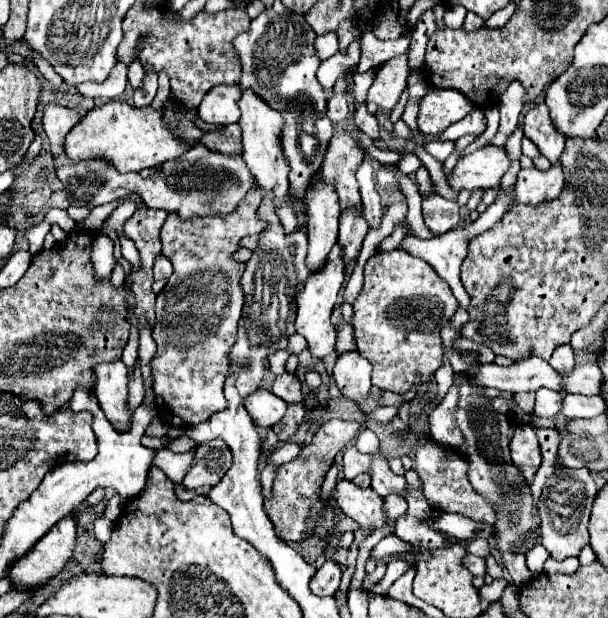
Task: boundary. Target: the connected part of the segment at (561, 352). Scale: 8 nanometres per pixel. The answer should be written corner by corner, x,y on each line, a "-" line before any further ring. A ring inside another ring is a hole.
570,343
556,347
556,351
552,353
552,359
548,363
560,373
568,373
568,369
572,371
572,367
575,367
575,359
574,349
570,347

